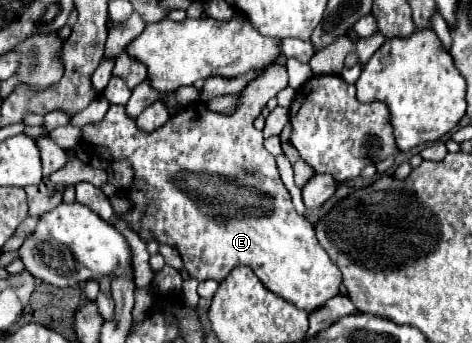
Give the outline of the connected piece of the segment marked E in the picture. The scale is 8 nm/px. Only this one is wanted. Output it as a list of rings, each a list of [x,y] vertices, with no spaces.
[[[271,64],[243,88],[231,114],[213,112],[205,106],[205,102],[197,102],[179,112],[185,114],[185,120],[179,120],[177,114],[165,126],[153,132],[141,130],[137,120],[125,114],[125,106],[111,104],[101,122],[81,128],[81,142],[91,142],[91,148],[109,150],[113,160],[129,160],[131,168],[135,170],[135,178],[127,188],[127,202],[131,206],[127,212],[117,216],[125,220],[143,242],[157,240],[157,244],[169,244],[177,248],[191,278],[199,282],[223,282],[235,266],[249,266],[273,294],[293,302],[297,308],[311,312],[325,304],[331,296],[339,294],[341,272],[337,266],[333,266],[329,254],[325,254],[323,246],[317,242],[313,224],[295,212],[291,196],[281,182],[275,156],[271,156],[263,146],[263,132],[253,126],[253,120],[261,114],[267,100],[287,84],[287,66]]]

